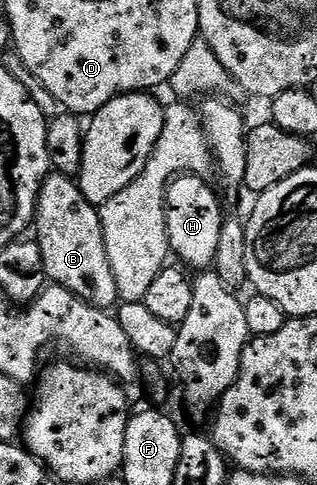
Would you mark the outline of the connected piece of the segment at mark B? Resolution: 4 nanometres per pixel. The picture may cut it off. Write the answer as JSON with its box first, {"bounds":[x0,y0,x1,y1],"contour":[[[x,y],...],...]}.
{"bounds":[34,174,120,308],"contour":[[[50,174],[44,179],[40,201],[36,203],[35,232],[34,240],[40,246],[45,274],[53,285],[70,290],[95,308],[117,307],[120,291],[106,254],[100,213],[97,205],[84,197],[73,177]]]}

